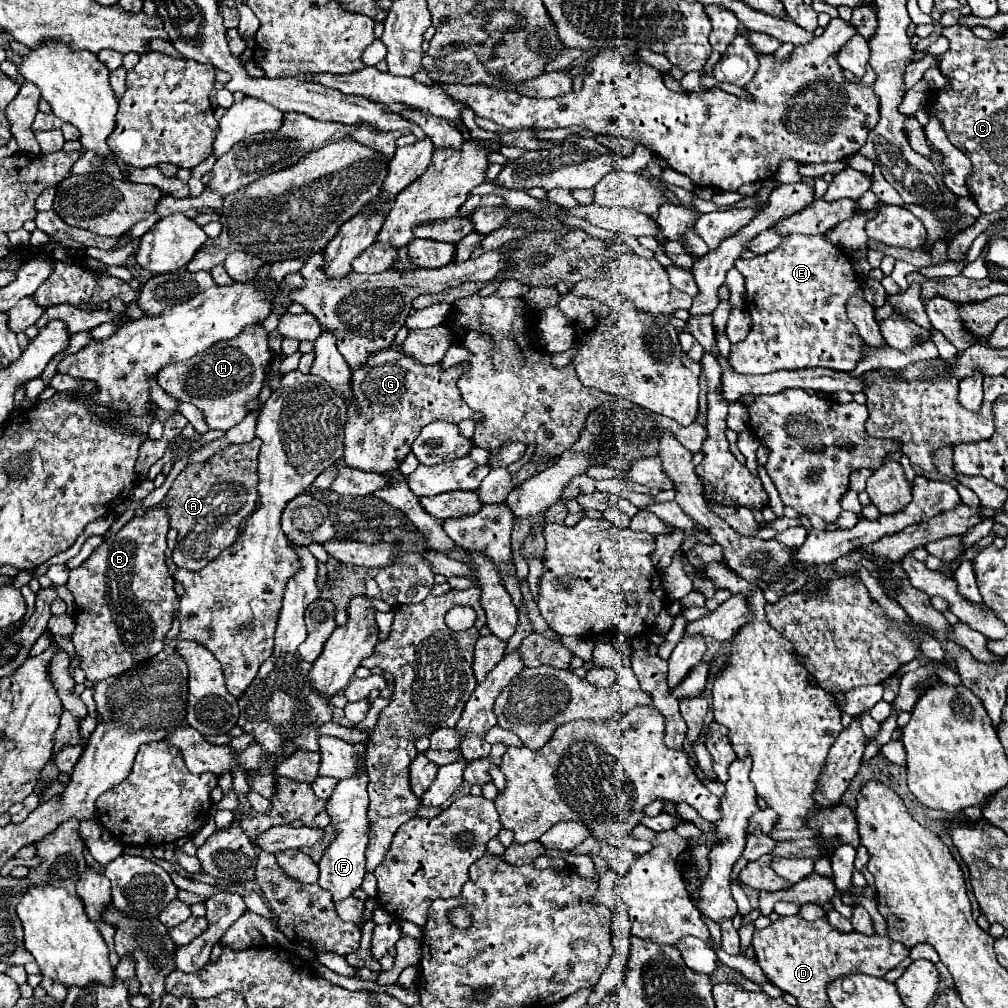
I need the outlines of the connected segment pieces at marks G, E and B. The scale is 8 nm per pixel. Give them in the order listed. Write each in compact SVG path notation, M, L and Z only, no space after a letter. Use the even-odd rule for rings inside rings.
M392 347L372 355L368 365L352 373L352 391L356 391L360 417L350 415L346 421L344 463L350 467L360 467L362 471L386 473L400 467L424 425L432 421L480 421L480 415L466 405L456 387L456 381L462 373L464 363L458 363L448 371L442 371L440 365L420 367L420 363L412 363L408 355L400 355L400 349Z
M788 235L786 241L766 255L754 259L738 259L738 271L746 281L744 307L752 317L752 331L742 343L730 349L730 365L742 375L766 375L772 371L796 371L806 367L828 367L834 371L852 371L862 359L862 339L846 317L846 299L862 295L860 277L854 273L848 255L820 235Z
M160 503L146 507L146 513L142 517L134 517L132 521L128 521L116 535L108 537L100 547L96 547L78 569L70 571L66 587L76 599L76 629L72 633L72 641L80 659L78 667L86 673L86 679L90 683L122 675L132 667L138 667L140 663L156 657L164 649L164 637L172 627L174 617L178 617L180 601L174 591L174 577L166 567L168 529L168 507L162 507Z

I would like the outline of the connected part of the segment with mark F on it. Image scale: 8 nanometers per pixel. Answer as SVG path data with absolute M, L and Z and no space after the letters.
M360 771L360 775L340 779L334 787L332 797L326 801L326 813L332 819L334 827L334 837L324 851L318 867L320 867L320 879L318 885L326 891L332 893L334 901L346 899L352 895L356 887L362 885L362 879L366 875L366 861L364 861L364 851L368 847L368 775L366 771Z

